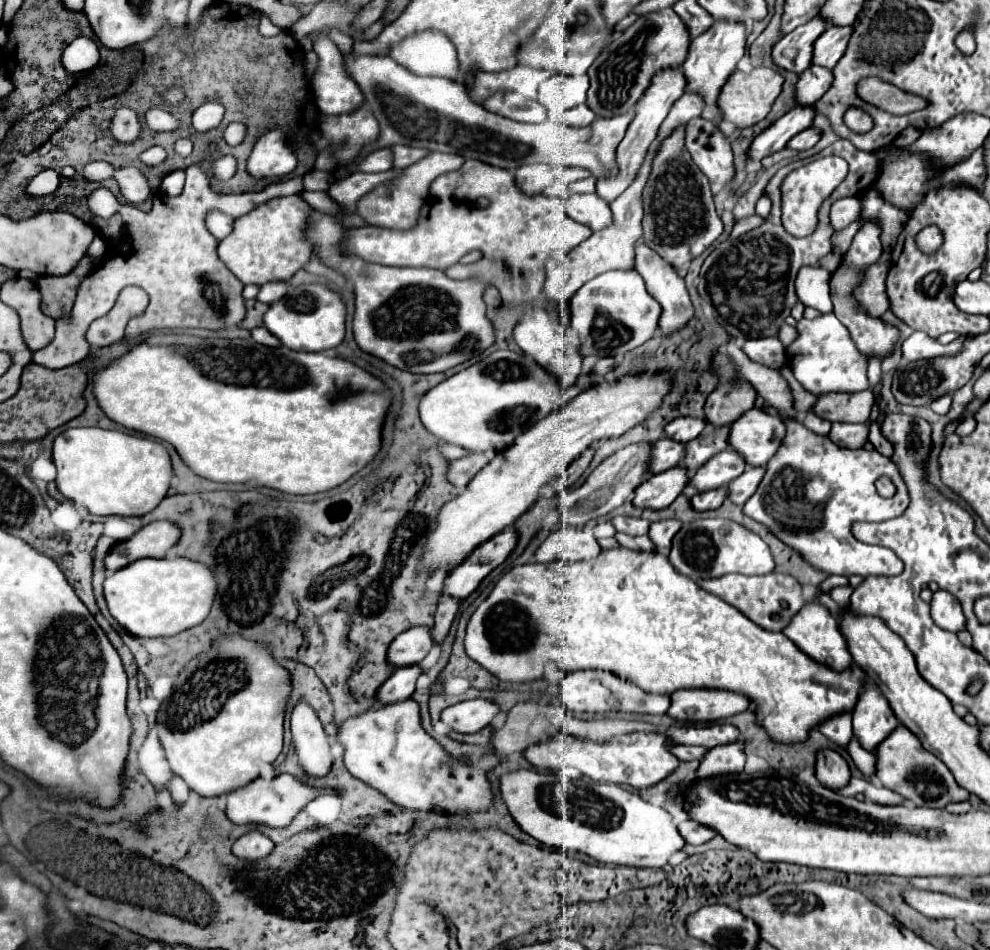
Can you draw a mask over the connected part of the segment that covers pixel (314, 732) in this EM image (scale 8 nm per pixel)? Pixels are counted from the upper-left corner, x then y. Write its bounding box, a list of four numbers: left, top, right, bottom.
[291,701,331,777]

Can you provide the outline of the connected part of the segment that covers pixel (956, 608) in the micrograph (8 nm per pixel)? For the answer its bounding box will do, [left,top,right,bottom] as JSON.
[929,589,965,633]

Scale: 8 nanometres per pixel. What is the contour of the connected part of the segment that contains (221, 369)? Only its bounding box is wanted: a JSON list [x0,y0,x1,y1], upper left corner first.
[95,335,393,495]

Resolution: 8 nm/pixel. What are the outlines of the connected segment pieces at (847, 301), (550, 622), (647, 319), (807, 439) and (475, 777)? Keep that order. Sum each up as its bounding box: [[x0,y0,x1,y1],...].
[[829,223,901,361],[465,547,865,745],[571,269,661,355],[743,417,911,577],[339,699,493,813]]

